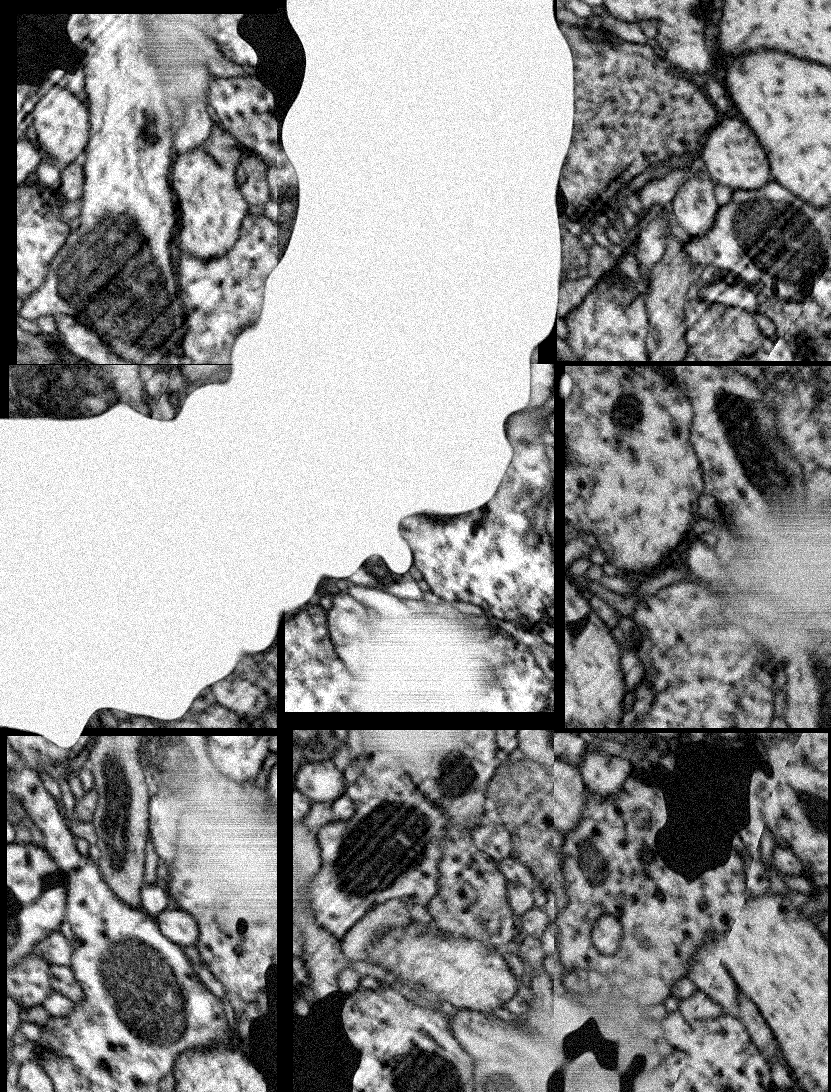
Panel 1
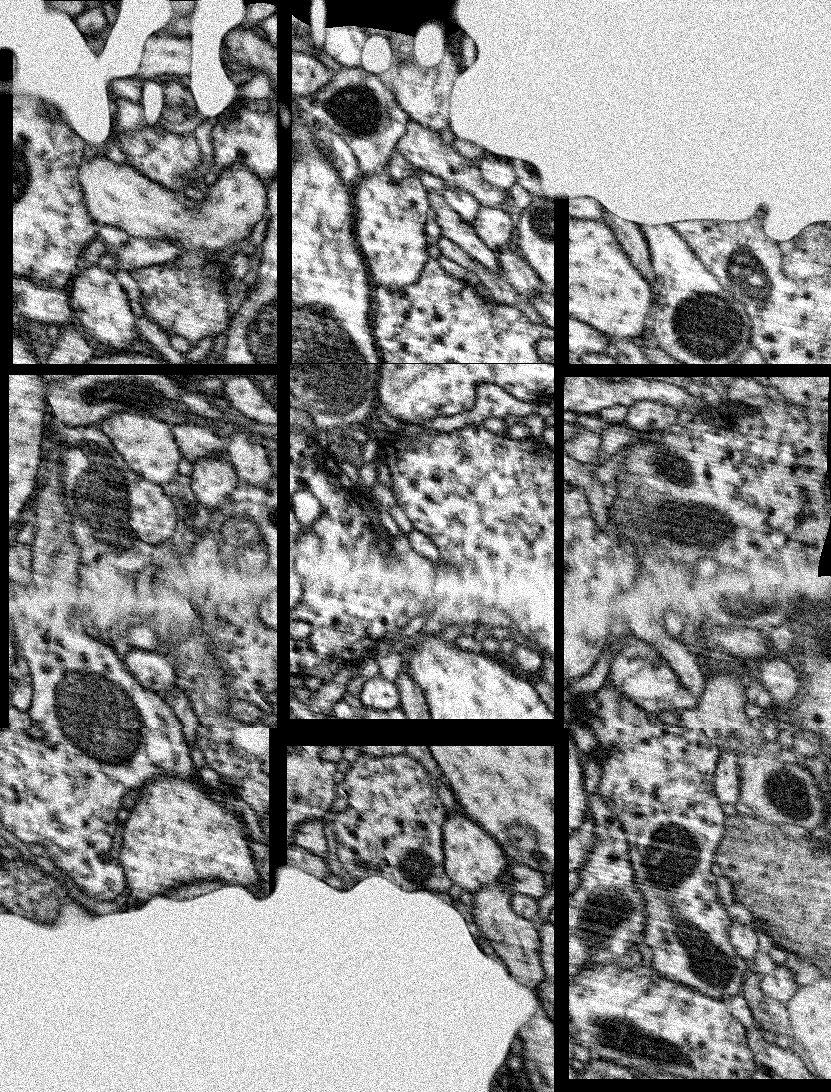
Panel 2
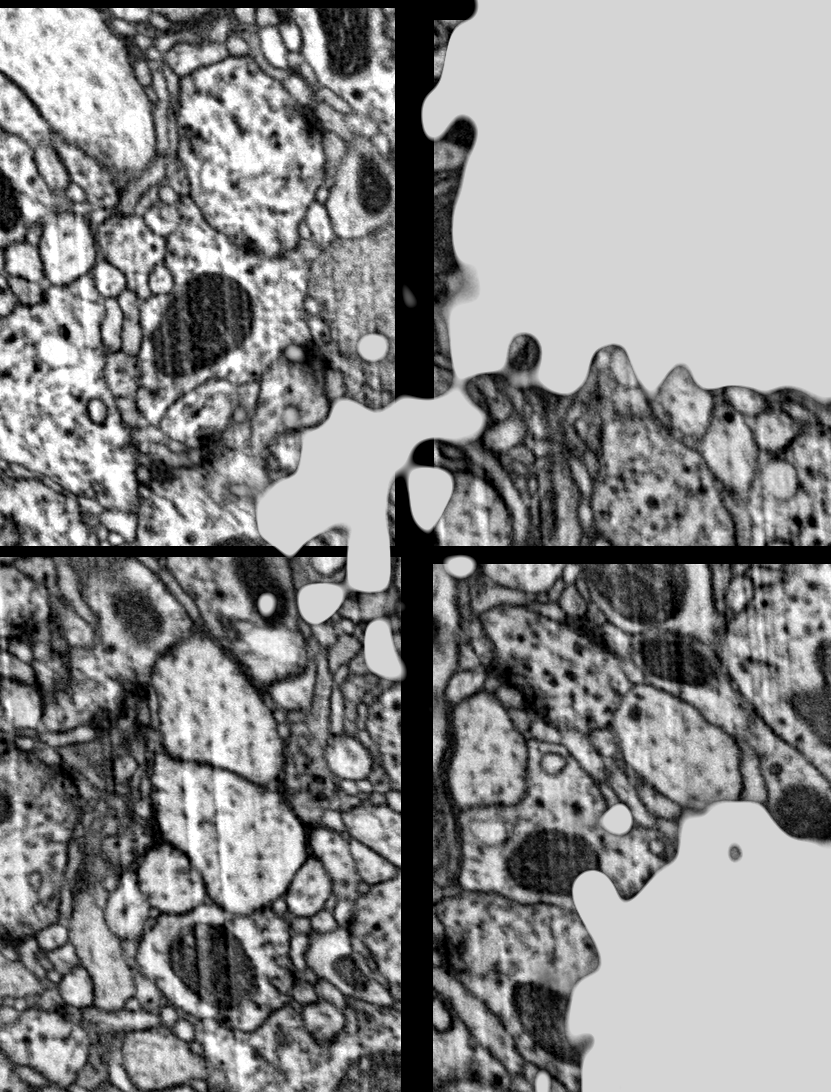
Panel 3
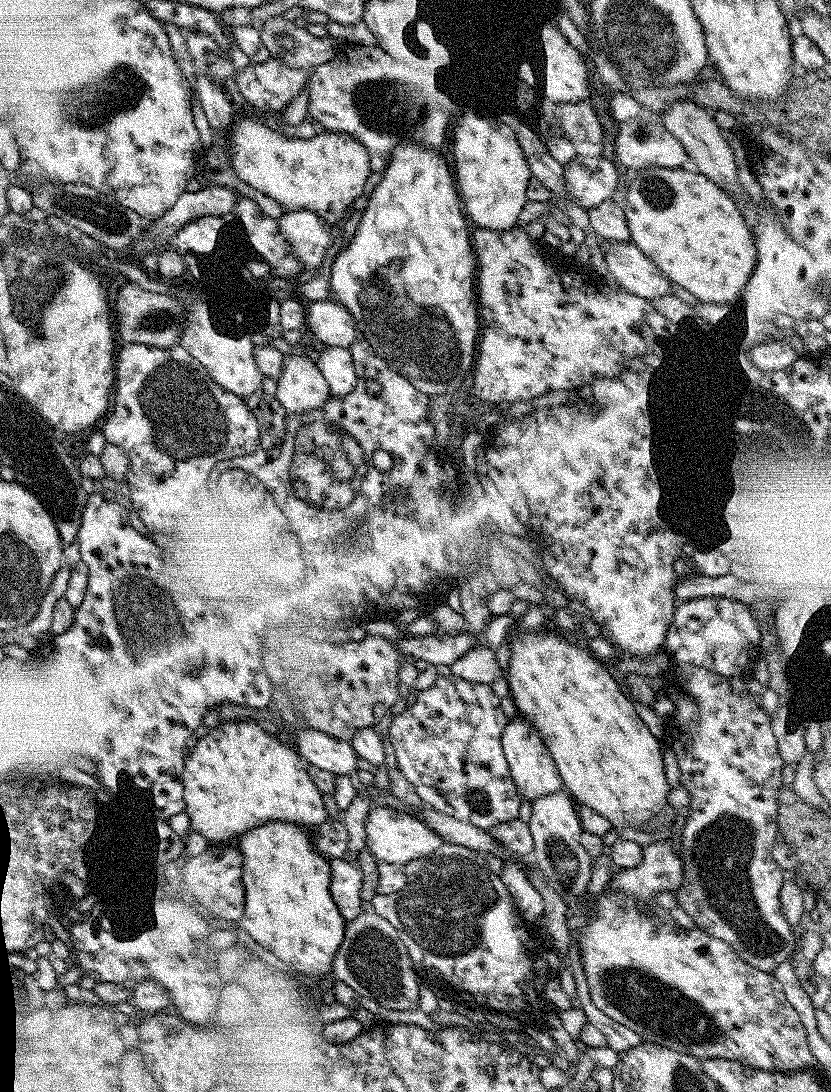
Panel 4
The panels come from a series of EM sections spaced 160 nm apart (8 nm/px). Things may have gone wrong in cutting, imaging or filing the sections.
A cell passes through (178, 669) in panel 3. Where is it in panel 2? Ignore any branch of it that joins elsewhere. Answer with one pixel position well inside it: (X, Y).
(174, 835)

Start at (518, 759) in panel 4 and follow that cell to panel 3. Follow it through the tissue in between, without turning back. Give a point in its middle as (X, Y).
(69, 249)

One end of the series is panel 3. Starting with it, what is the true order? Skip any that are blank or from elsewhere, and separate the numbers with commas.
3, 1, 2, 4

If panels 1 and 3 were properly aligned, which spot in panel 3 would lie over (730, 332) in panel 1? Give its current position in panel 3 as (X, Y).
(165, 1059)

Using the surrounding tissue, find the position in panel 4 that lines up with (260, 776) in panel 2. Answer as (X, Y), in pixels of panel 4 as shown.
(331, 704)

